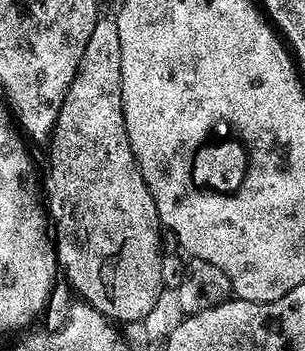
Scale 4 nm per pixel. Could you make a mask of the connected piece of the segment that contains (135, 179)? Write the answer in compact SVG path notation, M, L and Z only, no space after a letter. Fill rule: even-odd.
M103 20L96 27L92 27L92 36L88 39L88 47L84 47L84 59L80 59L80 67L76 79L72 79L72 87L68 87L68 95L58 112L58 118L54 124L54 132L48 138L50 145L50 178L46 181L46 189L50 192L50 213L49 216L55 222L65 215L65 211L75 207L77 218L83 230L86 229L86 238L76 237L71 239L64 231L59 232L56 237L56 256L61 272L66 273L70 280L70 285L79 293L81 300L92 306L96 311L100 311L111 322L128 321L127 323L142 323L146 316L158 305L158 296L164 293L162 287L162 276L160 267L162 266L163 253L161 249L161 235L163 232L162 220L158 217L156 203L152 199L152 191L148 191L148 183L144 183L144 175L140 175L136 159L132 155L132 143L128 143L126 134L126 124L124 123L124 107L122 106L122 76L120 75L120 31L117 20Z

